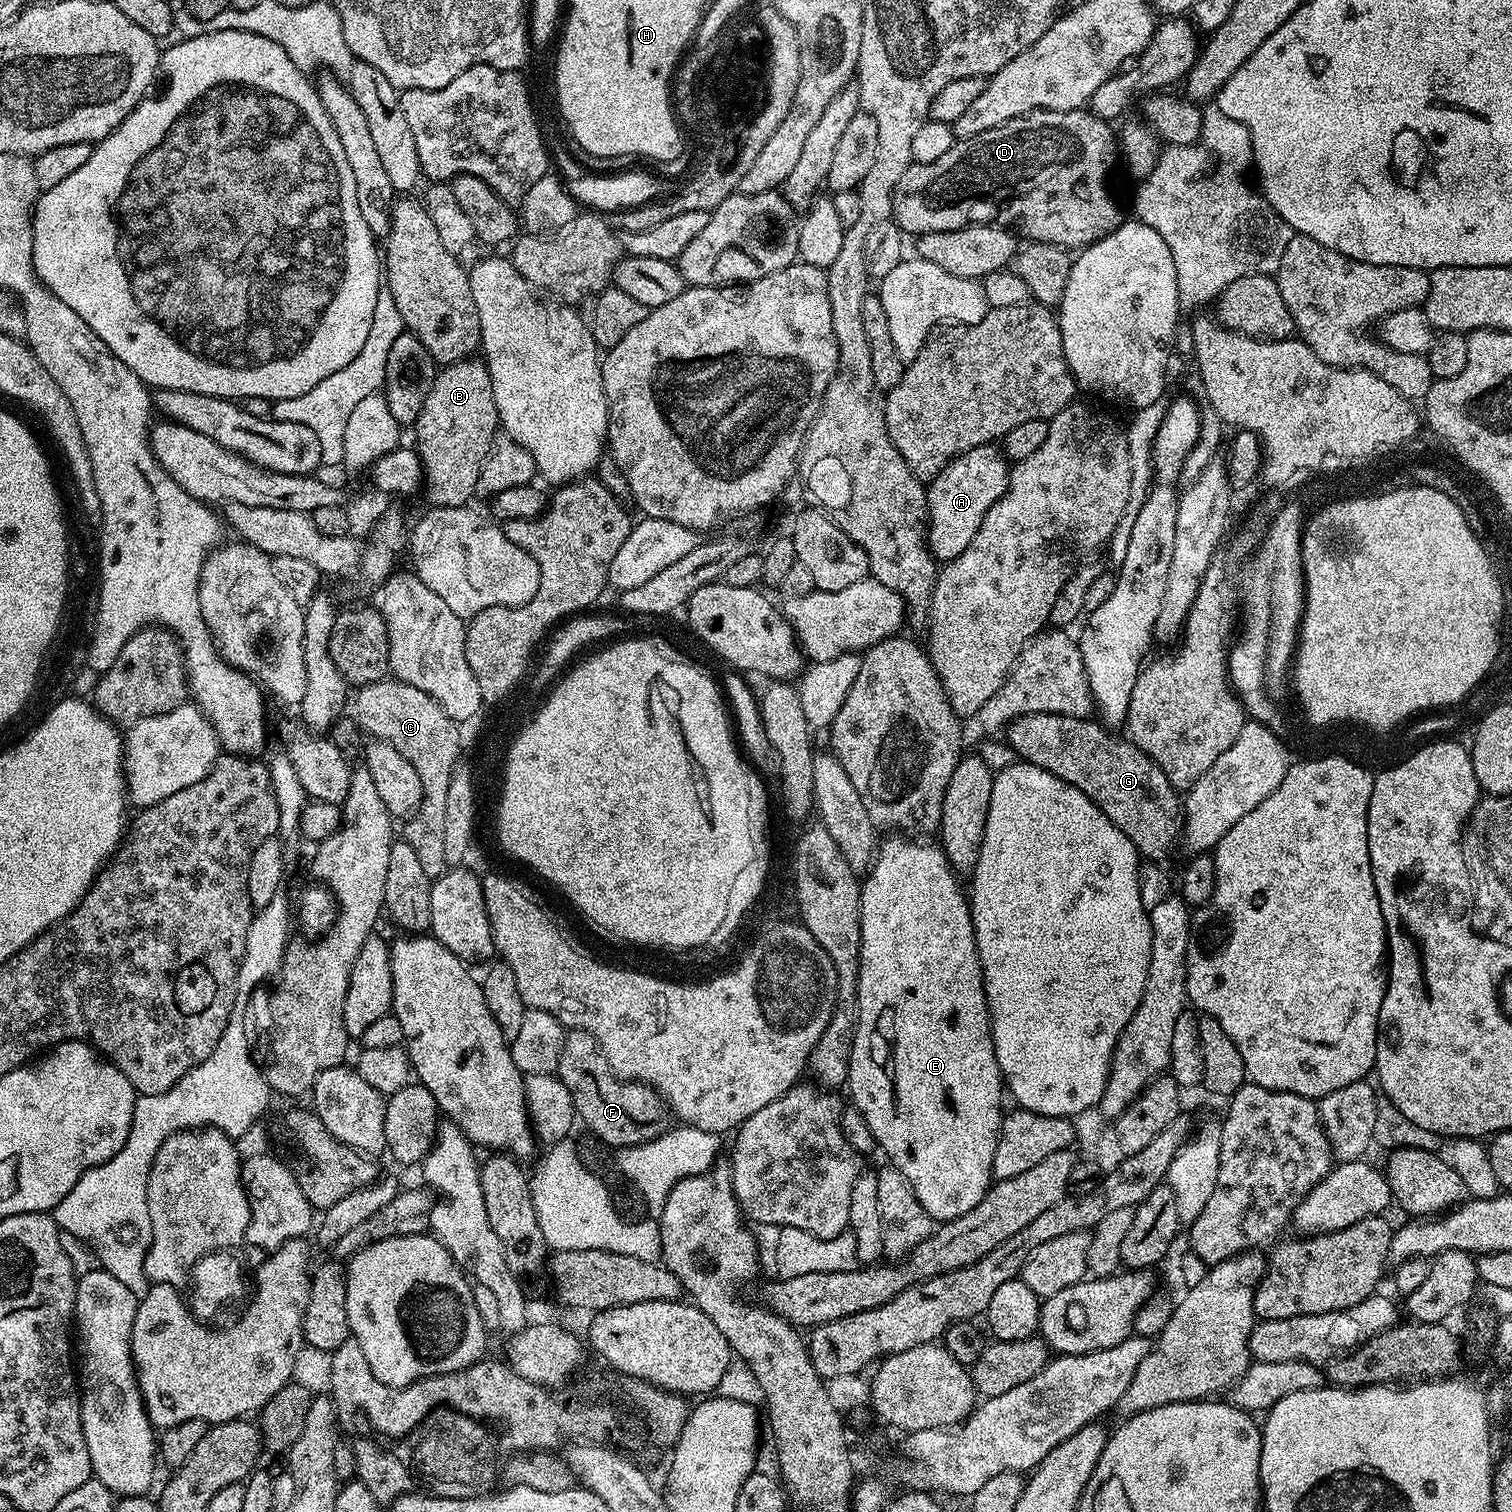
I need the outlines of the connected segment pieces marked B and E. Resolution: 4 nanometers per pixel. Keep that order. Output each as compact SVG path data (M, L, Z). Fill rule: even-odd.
M469 358L466 360L459 360L456 363L448 364L445 365L442 369L439 369L436 374L436 378L434 380L434 385L431 386L430 388L430 393L427 394L426 396L426 401L425 405L422 406L422 411L419 414L418 418L416 419L415 424L413 425L412 431L414 431L414 434L416 436L416 441L414 441L414 446L420 456L420 461L423 464L423 470L424 470L424 482L425 482L425 487L424 487L424 496L427 496L428 498L428 504L432 505L433 507L440 507L440 508L445 508L446 506L454 506L455 508L460 508L460 507L465 507L471 500L469 500L472 496L475 497L475 494L477 493L476 491L476 486L477 486L477 480L478 476L481 473L482 470L482 463L485 462L486 458L488 457L489 451L492 448L493 444L493 438L497 436L498 434L498 429L499 429L499 416L497 414L497 403L494 402L494 392L493 392L493 382L490 380L490 374L489 370L486 364L481 359L478 358Z
M892 834L887 837L889 840L881 839L876 849L876 858L872 862L871 868L868 869L863 877L860 886L860 965L858 966L858 990L856 991L856 1033L854 1034L854 1046L850 1054L850 1066L848 1067L848 1079L846 1081L846 1089L852 1095L850 1100L851 1107L856 1108L862 1114L862 1118L866 1118L866 1126L870 1126L870 1134L874 1134L877 1145L881 1149L888 1151L891 1167L902 1170L902 1174L906 1174L906 1179L910 1181L910 1186L914 1186L914 1194L918 1194L918 1202L922 1202L922 1210L926 1210L926 1214L930 1214L930 1218L937 1222L945 1220L953 1220L962 1214L966 1214L966 1210L974 1210L974 1206L978 1206L978 1202L982 1202L982 1198L988 1193L992 1179L992 1163L994 1162L994 1146L1000 1137L1000 1121L1002 1119L1002 1111L1000 1112L1000 1088L1002 1092L1002 1077L1000 1075L1000 1067L998 1066L998 1058L994 1050L994 1042L992 1041L992 1021L988 1015L988 999L984 993L984 975L980 969L980 959L978 958L978 950L976 949L976 931L972 925L972 909L970 907L969 897L966 895L966 888L960 885L961 877L952 869L952 866L944 849L939 843L923 844L923 839L909 838L904 834Z

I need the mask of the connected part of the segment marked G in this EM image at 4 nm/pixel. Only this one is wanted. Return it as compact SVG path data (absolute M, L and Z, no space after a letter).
M1039 712L1018 716L1006 729L1008 744L1017 752L1019 759L1026 764L1033 764L1082 790L1130 842L1134 842L1137 852L1148 862L1164 862L1171 850L1182 836L1184 814L1182 796L1175 786L1162 774L1162 770L1143 750L1133 744L1131 739L1119 740L1115 731L1109 730L1095 719L1078 716L1063 716L1060 712Z

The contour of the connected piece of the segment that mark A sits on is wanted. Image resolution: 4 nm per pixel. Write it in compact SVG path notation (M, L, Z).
M995 443L974 446L966 454L956 456L927 485L928 493L928 549L937 561L958 558L962 550L974 542L986 510L1002 498L1008 489L1009 461Z

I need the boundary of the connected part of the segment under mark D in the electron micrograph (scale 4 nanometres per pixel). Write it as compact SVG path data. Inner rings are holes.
M1075 108L1065 112L1027 112L1025 116L1014 118L997 128L986 130L977 136L957 139L956 143L942 154L942 158L936 159L929 164L912 163L902 174L898 181L898 186L894 190L892 199L892 219L900 227L901 232L911 234L916 232L917 237L924 236L927 232L941 232L942 230L958 230L965 228L967 224L994 224L997 226L1013 226L1017 224L1022 231L1028 235L1029 241L1037 244L1056 244L1060 248L1069 250L1080 250L1085 246L1101 240L1106 234L1110 234L1122 222L1120 208L1116 205L1116 200L1112 197L1112 192L1108 189L1108 175L1112 172L1112 163L1118 160L1118 136L1113 125L1107 120L1098 118L1091 110Z

